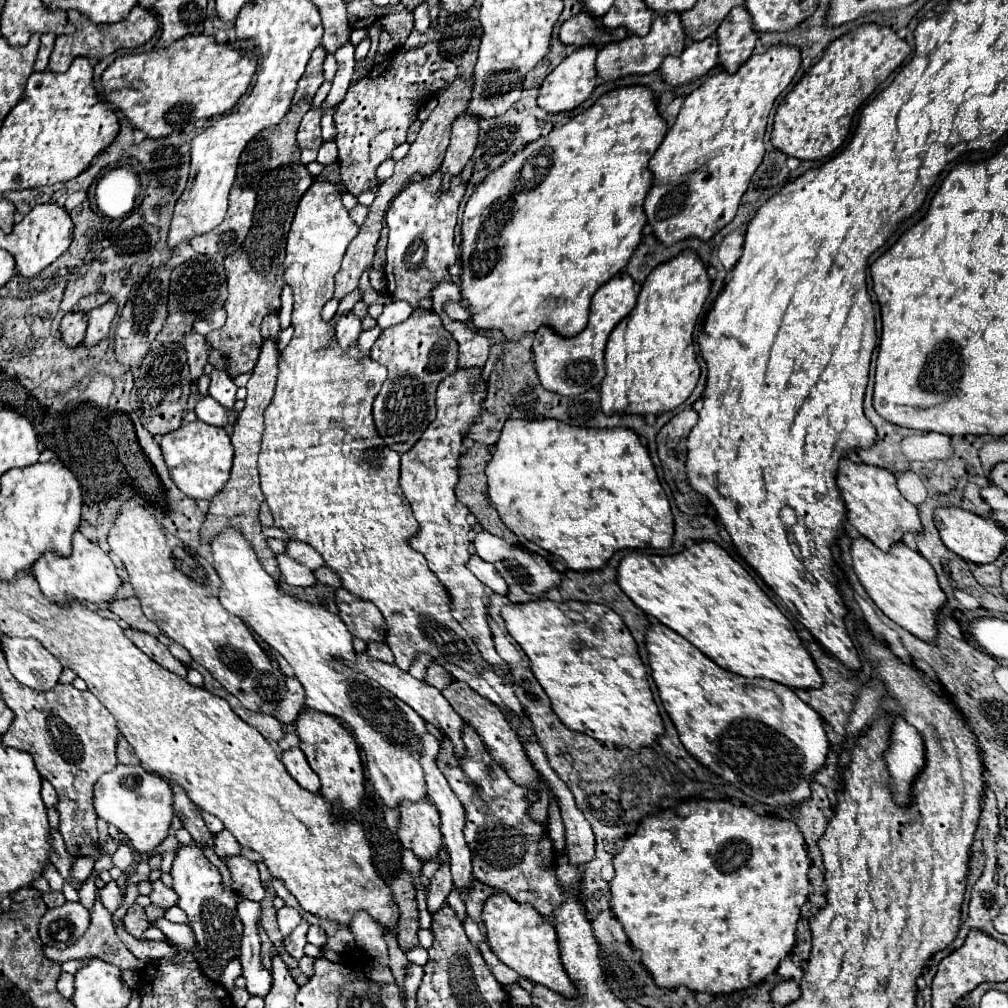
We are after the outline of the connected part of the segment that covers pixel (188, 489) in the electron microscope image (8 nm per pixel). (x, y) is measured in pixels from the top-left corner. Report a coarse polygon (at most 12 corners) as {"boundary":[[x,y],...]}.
{"boundary":[[201,420],[163,436],[173,482],[211,500],[229,480],[233,444]]}

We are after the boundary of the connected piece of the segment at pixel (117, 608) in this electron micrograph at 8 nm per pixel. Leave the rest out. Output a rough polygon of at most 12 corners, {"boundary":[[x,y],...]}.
{"boundary":[[135,598],[115,600],[109,610],[135,630],[161,630],[141,612]]}

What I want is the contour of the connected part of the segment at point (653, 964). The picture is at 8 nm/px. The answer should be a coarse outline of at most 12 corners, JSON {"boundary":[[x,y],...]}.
{"boundary":[[729,800],[645,816],[613,914],[661,988],[795,944],[807,846]]}

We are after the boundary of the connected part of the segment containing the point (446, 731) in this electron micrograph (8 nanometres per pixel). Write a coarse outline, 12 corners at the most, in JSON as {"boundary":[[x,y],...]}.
{"boundary":[[357,654],[353,668],[411,706],[465,756],[465,722],[399,666]]}

